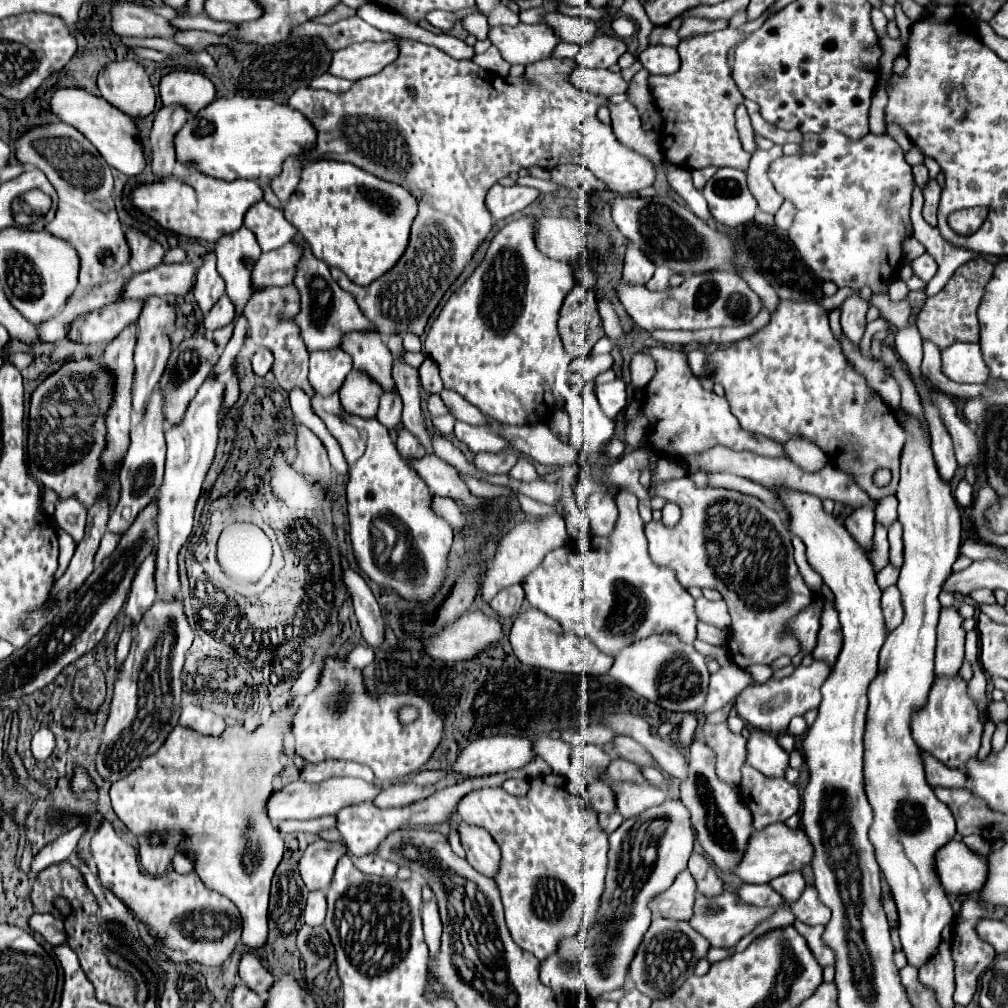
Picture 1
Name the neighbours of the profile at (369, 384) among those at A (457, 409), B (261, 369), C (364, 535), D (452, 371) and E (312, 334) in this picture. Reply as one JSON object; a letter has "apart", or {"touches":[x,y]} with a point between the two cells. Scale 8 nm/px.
{"A":"apart","B":"apart","C":{"touches":[352,413]},"D":"apart","E":"apart"}

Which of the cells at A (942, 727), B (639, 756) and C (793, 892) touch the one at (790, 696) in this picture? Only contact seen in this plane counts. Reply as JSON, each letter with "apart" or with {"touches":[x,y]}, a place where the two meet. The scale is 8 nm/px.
{"A":"apart","B":"apart","C":"apart"}

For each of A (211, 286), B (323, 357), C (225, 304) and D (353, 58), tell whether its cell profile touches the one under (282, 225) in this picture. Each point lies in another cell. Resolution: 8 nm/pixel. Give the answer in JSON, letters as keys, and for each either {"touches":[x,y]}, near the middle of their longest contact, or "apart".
{"A":"apart","B":"apart","C":"apart","D":"apart"}

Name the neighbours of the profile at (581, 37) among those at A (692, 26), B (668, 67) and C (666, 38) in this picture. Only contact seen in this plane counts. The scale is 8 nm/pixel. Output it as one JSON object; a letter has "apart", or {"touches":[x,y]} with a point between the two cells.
{"A":"apart","B":"apart","C":"apart"}

